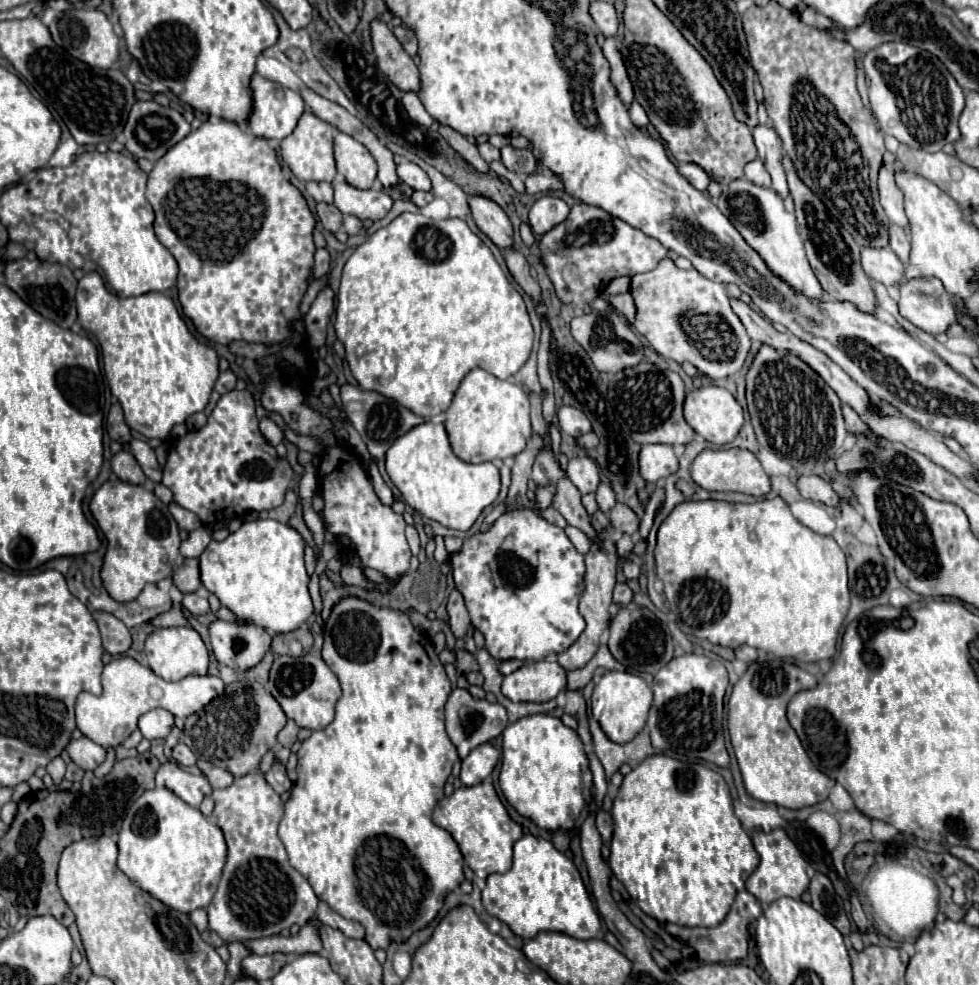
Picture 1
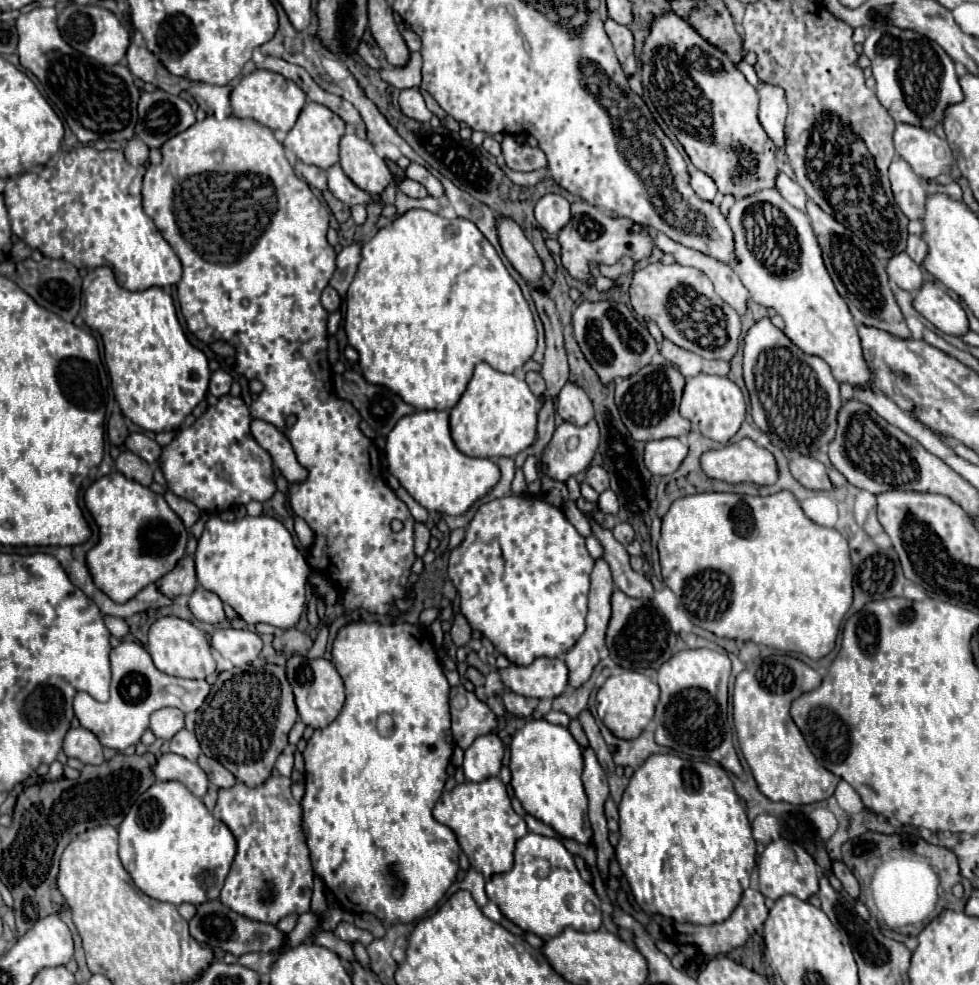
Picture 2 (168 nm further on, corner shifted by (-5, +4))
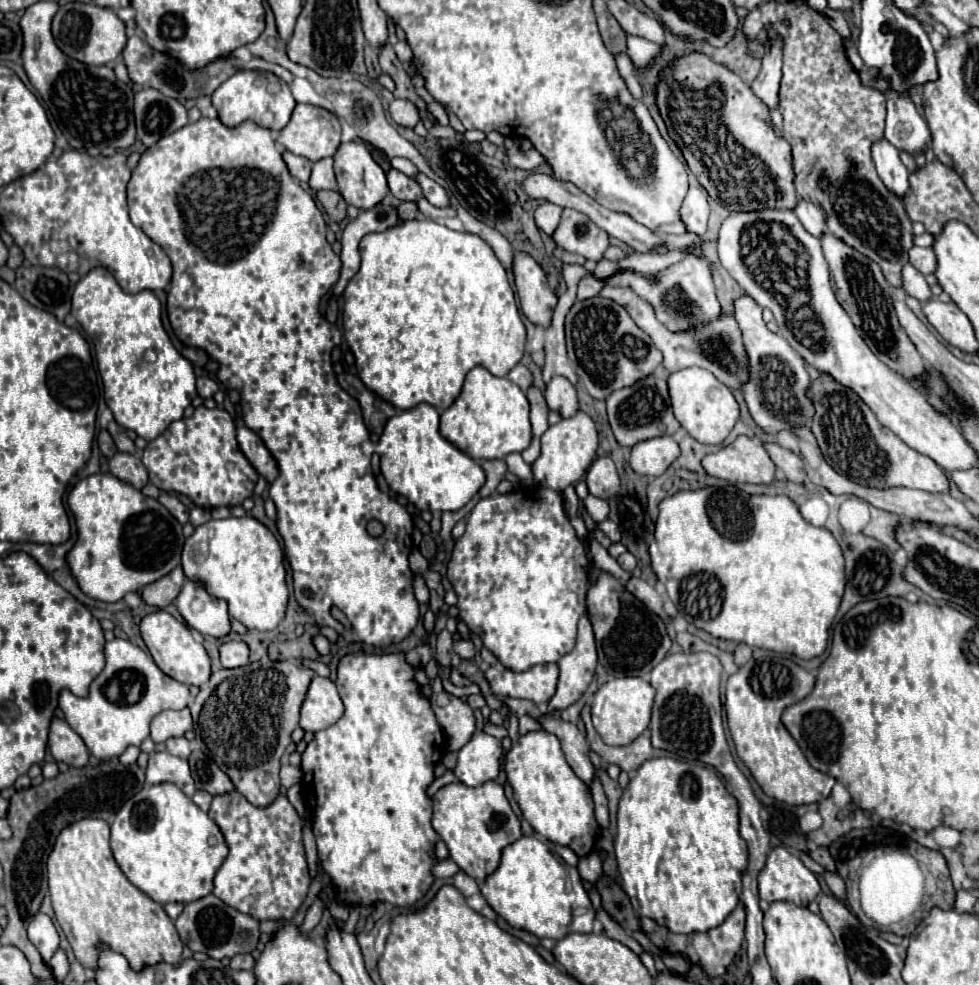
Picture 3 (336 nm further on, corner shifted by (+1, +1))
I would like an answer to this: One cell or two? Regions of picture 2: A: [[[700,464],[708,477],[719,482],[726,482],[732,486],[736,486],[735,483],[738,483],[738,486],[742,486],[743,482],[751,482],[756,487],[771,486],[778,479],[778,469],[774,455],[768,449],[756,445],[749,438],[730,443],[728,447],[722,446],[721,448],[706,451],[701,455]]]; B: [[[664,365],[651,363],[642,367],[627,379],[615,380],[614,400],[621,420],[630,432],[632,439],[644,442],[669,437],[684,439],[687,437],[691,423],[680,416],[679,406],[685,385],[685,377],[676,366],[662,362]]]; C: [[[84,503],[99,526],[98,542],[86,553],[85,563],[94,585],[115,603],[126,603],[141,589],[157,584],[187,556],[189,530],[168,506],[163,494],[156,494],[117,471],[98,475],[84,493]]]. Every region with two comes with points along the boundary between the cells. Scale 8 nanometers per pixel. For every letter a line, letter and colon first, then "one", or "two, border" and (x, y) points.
A: one
B: one
C: one

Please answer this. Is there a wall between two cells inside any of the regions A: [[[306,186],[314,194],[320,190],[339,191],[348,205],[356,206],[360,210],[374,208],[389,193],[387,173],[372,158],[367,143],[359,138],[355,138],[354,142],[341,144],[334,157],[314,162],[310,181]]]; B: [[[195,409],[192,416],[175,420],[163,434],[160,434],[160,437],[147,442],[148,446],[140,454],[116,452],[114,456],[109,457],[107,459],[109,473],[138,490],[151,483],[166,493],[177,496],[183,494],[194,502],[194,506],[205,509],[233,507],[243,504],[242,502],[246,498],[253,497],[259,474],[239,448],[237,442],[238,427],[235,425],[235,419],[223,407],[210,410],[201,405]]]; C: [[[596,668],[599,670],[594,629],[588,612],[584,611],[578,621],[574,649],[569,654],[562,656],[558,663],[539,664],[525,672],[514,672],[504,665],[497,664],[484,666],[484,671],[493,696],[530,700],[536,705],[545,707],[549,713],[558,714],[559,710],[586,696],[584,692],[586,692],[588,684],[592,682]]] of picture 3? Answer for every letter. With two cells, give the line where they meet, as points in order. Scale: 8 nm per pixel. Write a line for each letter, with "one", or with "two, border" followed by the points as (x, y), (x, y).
A: two, border (333, 157), (332, 169), (338, 190)
B: two, border (140, 454), (141, 463), (147, 471), (149, 482)
C: two, border (557, 663), (558, 679), (556, 688), (545, 707)

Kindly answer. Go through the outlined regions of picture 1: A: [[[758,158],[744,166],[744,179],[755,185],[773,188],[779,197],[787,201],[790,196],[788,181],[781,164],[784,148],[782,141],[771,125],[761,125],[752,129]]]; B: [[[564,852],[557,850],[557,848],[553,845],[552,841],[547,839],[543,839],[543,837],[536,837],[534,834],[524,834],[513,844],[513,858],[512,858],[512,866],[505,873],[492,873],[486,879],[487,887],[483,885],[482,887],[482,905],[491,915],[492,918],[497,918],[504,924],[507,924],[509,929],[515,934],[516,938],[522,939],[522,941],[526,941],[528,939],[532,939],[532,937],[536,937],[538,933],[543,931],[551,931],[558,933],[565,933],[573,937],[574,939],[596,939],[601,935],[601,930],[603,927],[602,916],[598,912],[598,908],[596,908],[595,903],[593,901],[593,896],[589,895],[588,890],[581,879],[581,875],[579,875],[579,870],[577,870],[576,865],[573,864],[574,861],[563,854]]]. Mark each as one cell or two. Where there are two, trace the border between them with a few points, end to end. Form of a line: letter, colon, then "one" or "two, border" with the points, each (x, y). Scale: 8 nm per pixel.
A: two, border (758, 157), (770, 176), (771, 187)
B: one

